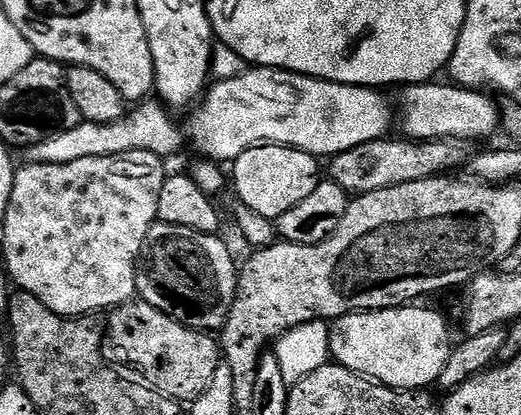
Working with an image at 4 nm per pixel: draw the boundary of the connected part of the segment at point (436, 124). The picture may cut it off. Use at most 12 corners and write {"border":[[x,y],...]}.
{"border":[[412,84],[397,100],[408,140],[483,140],[501,128],[488,93]]}

